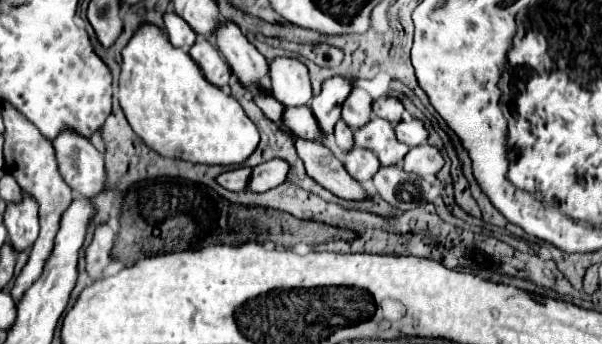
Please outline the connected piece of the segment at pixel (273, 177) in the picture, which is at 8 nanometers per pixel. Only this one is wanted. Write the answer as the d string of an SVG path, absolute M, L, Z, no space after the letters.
M270 159L270 161L266 161L262 165L256 165L252 169L252 175L248 179L246 189L252 191L252 193L264 193L264 191L284 183L286 173L288 173L288 163L286 161Z

